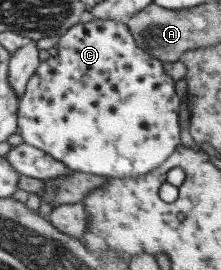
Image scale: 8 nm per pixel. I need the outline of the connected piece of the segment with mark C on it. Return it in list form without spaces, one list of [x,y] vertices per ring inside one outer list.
[[[90,18],[83,22],[73,25],[68,29],[57,45],[59,50],[57,56],[50,56],[45,62],[40,62],[40,66],[33,74],[33,77],[27,84],[23,97],[20,98],[19,110],[17,112],[18,133],[22,136],[23,142],[29,146],[33,146],[42,150],[45,154],[49,154],[55,160],[77,172],[95,175],[105,178],[137,178],[145,174],[149,174],[151,170],[155,170],[161,166],[169,155],[181,145],[181,137],[179,127],[179,110],[180,103],[183,99],[177,96],[175,91],[176,82],[165,73],[163,62],[149,57],[149,54],[141,50],[135,43],[133,35],[129,32],[126,22],[117,22],[108,18]]]

